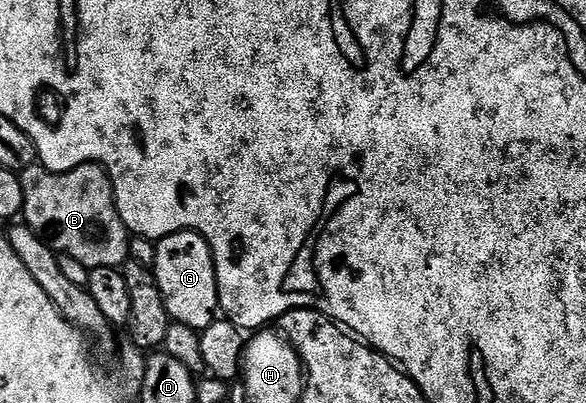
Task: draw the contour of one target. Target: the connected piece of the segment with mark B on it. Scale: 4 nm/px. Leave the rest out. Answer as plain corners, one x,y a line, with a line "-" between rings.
85,162
82,166
57,174
56,171
48,170
41,164
35,164
21,171
20,177
24,188
21,217
24,219
25,225
42,235
59,255
74,258
90,270
112,268
113,266
125,267
130,256
132,235
127,230
118,211
110,175
101,166

